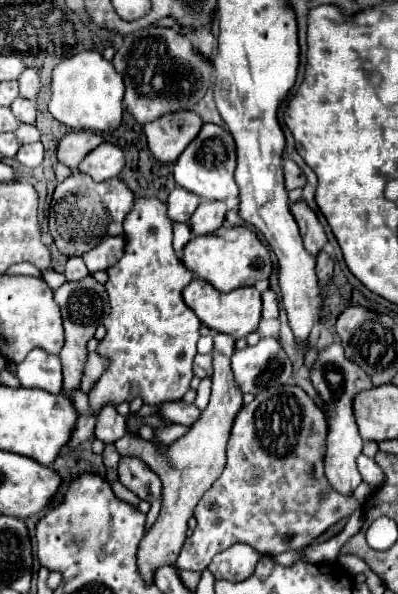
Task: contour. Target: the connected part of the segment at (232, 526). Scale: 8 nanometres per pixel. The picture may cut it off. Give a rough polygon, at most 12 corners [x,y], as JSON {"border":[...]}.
{"border":[[298,386],[242,406],[176,566],[312,544],[360,504]]}

